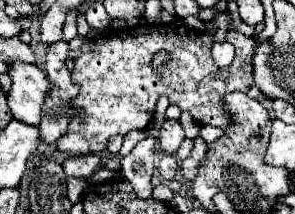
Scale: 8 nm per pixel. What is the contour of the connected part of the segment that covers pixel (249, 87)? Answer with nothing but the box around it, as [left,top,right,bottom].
[58,23,264,157]

